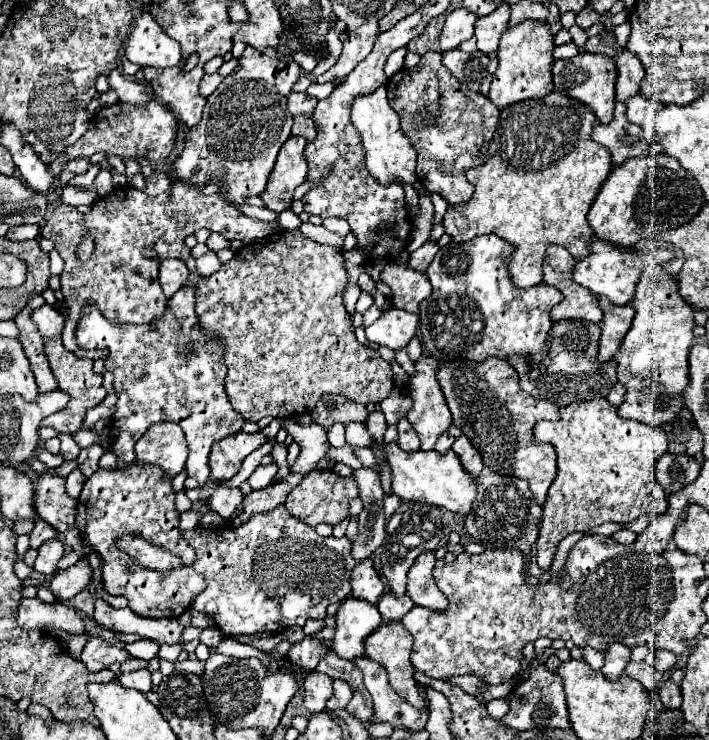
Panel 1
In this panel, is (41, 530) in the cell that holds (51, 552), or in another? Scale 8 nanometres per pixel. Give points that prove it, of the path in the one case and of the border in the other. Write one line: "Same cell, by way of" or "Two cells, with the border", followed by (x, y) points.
Two cells, with the border (37, 550), (38, 547), (42, 545), (42, 543), (45, 543), (50, 539), (58, 537)

